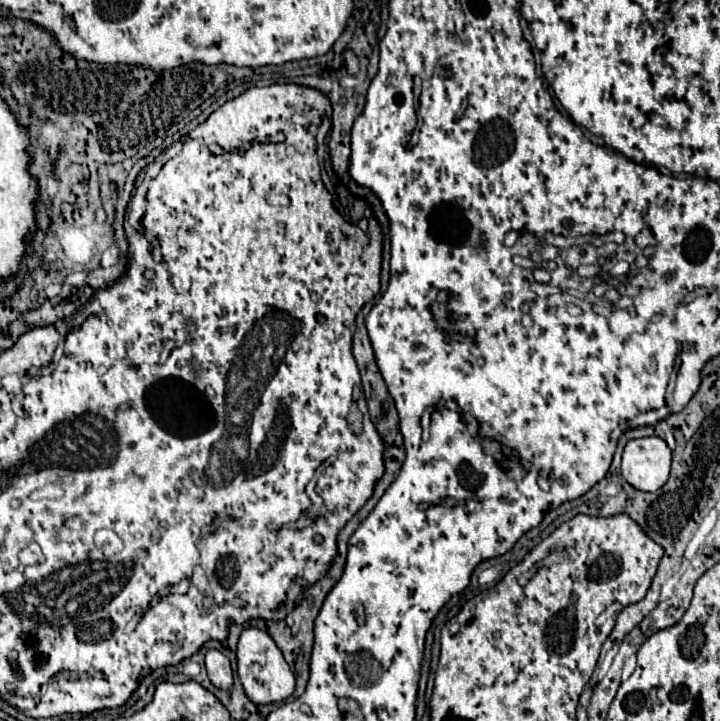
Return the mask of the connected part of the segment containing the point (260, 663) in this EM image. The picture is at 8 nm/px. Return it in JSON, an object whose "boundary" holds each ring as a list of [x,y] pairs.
{"boundary":[[[246,627],[240,635],[236,653],[238,653],[238,675],[244,693],[252,703],[256,705],[278,703],[294,693],[292,669],[288,667],[286,659],[282,657],[282,651],[274,645],[274,639],[266,631],[260,631],[258,627]]]}

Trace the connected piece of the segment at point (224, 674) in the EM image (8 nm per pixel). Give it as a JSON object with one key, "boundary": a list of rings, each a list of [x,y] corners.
{"boundary":[[[208,649],[206,653],[206,671],[210,681],[218,687],[228,691],[232,687],[232,667],[226,655],[222,655],[218,649]]]}

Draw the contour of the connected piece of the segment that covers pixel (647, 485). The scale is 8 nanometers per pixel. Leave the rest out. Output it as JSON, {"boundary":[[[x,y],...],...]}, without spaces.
{"boundary":[[[660,437],[632,439],[624,447],[622,477],[638,491],[658,491],[670,473],[670,447]]]}

